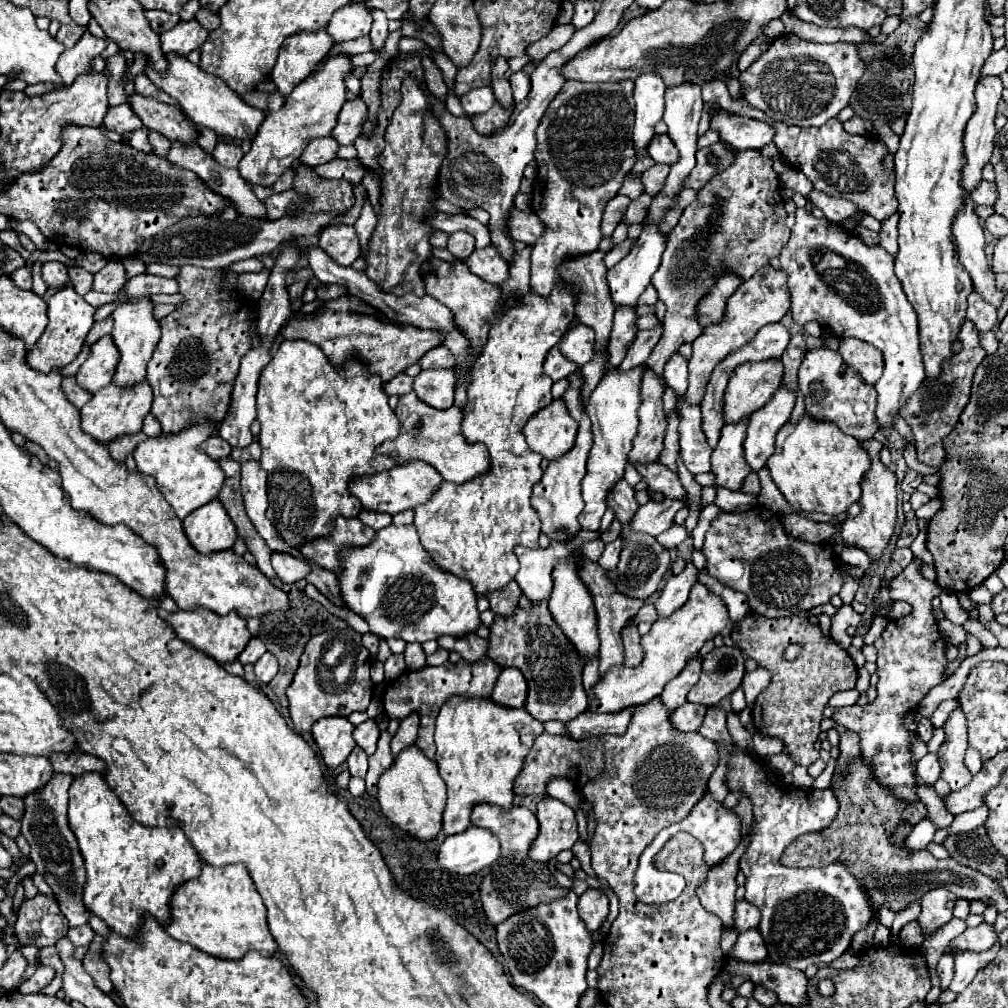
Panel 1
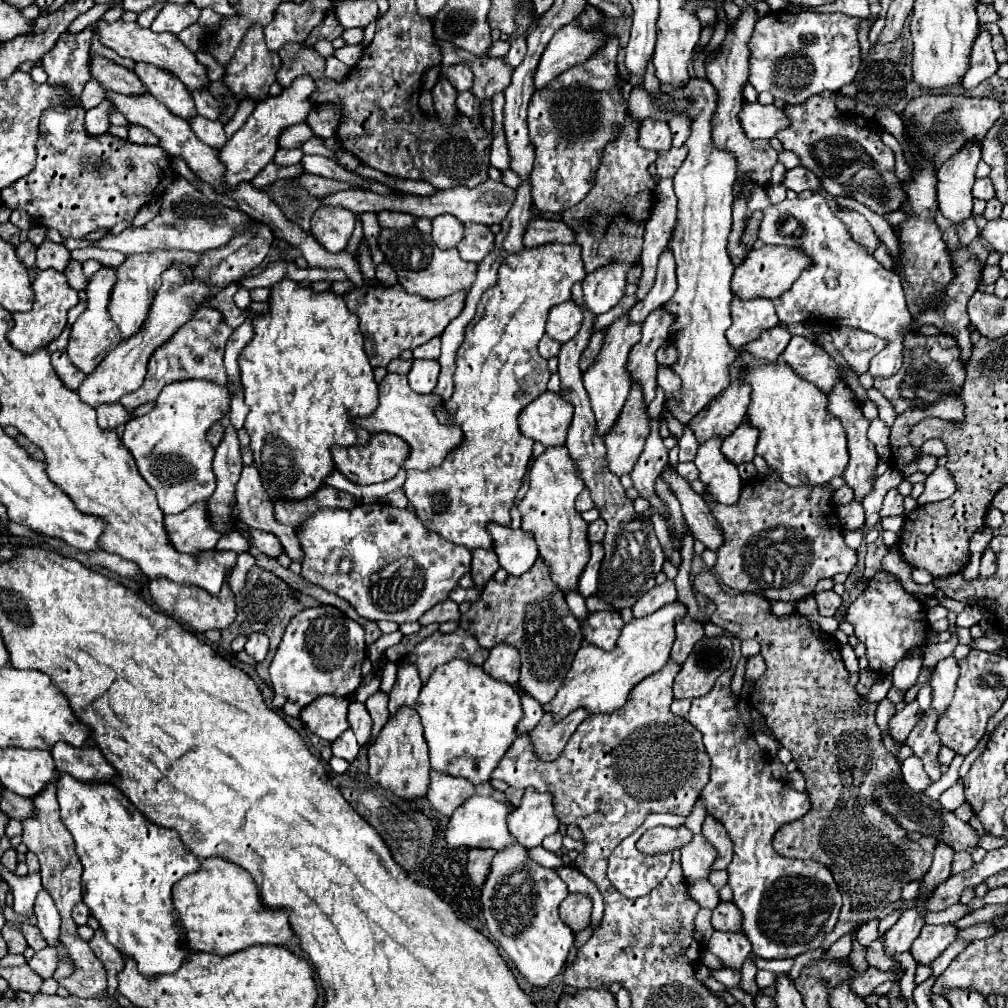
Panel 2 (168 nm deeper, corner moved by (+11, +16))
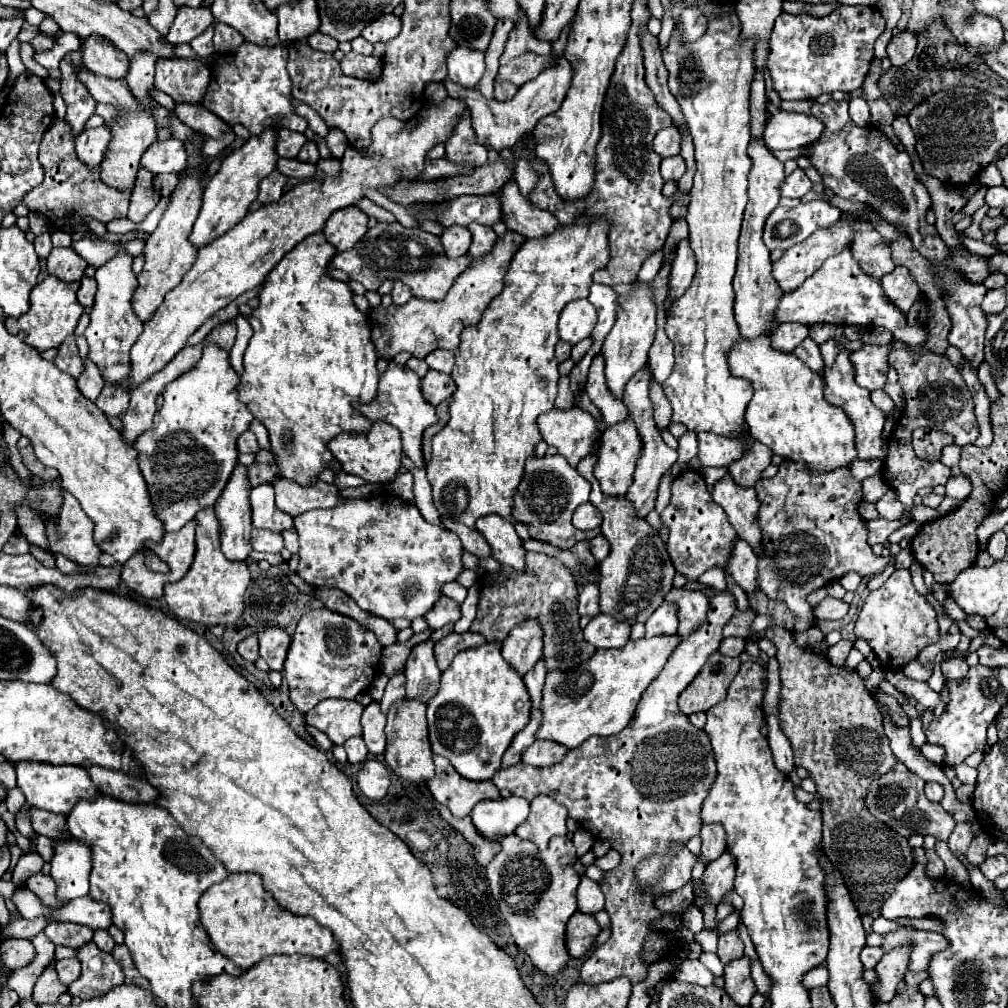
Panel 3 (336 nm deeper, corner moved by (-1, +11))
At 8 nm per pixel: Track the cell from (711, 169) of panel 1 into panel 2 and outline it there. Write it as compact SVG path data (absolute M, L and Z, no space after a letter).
M680 146L680 148L670 148L666 152L658 152L658 158L656 158L656 170L658 170L658 176L660 178L672 178L678 168L682 166L682 162L686 160L686 154L688 154L688 148L686 146Z

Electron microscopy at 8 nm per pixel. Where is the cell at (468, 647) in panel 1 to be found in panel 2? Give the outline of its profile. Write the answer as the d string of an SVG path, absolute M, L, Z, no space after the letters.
M444 600L444 604L436 604L436 608L430 608L428 612L424 612L424 616L420 616L420 624L432 624L432 622L448 622L448 620L458 620L460 612L458 612L458 604L452 600Z

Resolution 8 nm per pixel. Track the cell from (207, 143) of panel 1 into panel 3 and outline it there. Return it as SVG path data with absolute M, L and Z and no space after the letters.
M158 59L156 89L164 91L174 103L202 103L210 85L210 69L202 61L188 59Z

